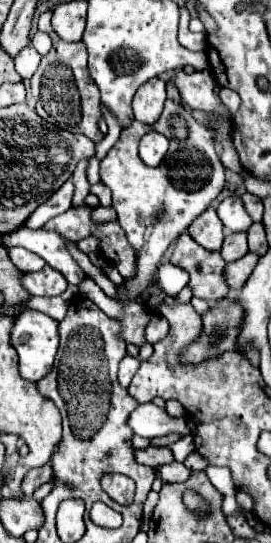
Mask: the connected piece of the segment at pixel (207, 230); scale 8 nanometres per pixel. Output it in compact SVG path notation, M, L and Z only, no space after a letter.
M208 208L202 216L198 216L190 226L188 234L206 250L220 250L224 240L224 228L218 220L218 214L214 208Z

